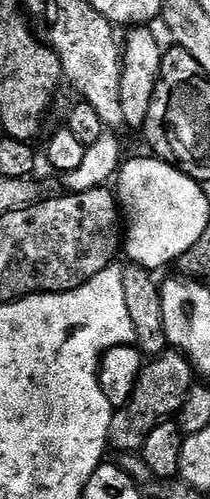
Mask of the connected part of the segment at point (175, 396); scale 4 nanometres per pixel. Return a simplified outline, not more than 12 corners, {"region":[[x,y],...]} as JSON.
{"region":[[167,350],[147,359],[114,413],[109,447],[141,453],[177,417],[194,367]]}

